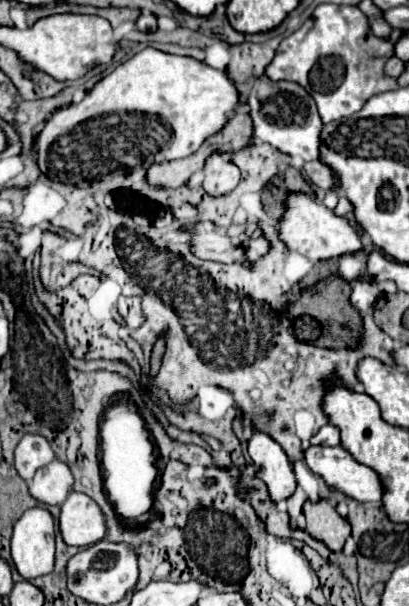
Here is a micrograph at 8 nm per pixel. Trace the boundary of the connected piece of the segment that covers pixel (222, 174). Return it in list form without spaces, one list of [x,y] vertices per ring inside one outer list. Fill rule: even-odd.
[[[222,154],[208,158],[208,164],[204,166],[204,174],[206,178],[202,186],[212,196],[230,192],[240,180],[240,170],[228,160],[228,156]]]

